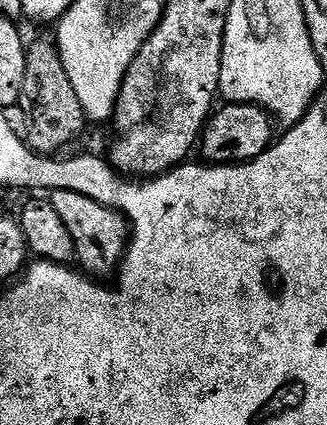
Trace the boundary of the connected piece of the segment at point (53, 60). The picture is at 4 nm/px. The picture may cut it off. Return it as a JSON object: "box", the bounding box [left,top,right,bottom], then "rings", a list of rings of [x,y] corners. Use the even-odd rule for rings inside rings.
{"box":[18,38,89,156],"rings":[[[54,38],[35,39],[26,44],[25,81],[21,85],[18,110],[23,110],[23,123],[27,126],[25,142],[34,152],[44,156],[63,153],[70,143],[79,139],[79,134],[89,126],[77,93],[73,93],[73,81],[65,73],[65,65],[59,56],[59,45]]]}

